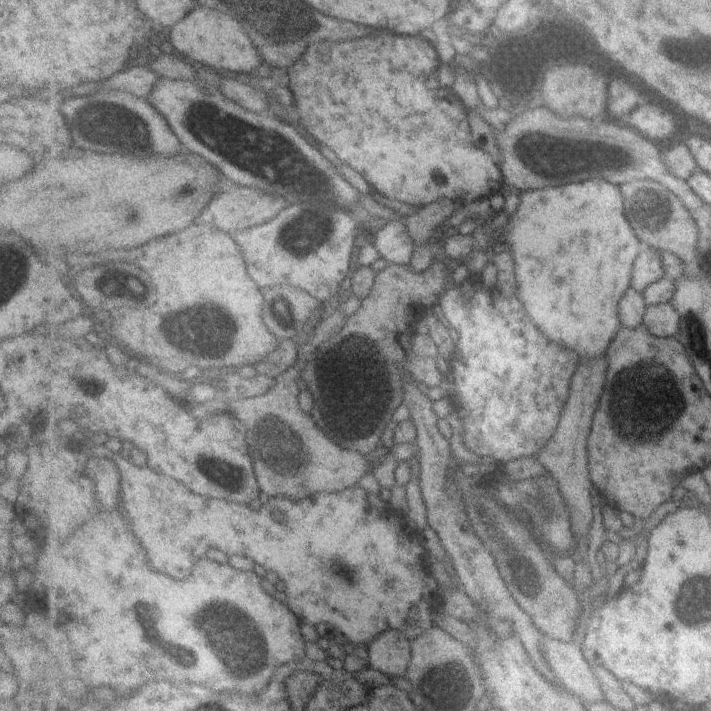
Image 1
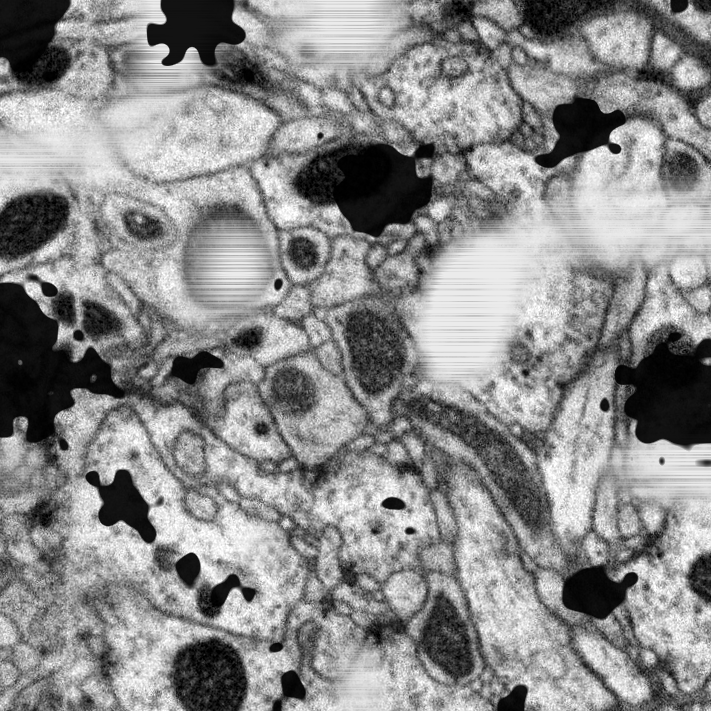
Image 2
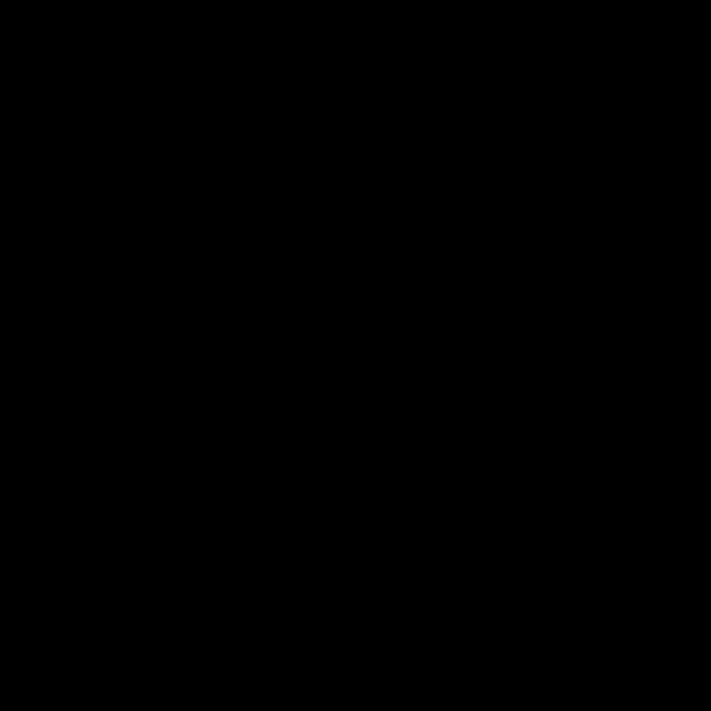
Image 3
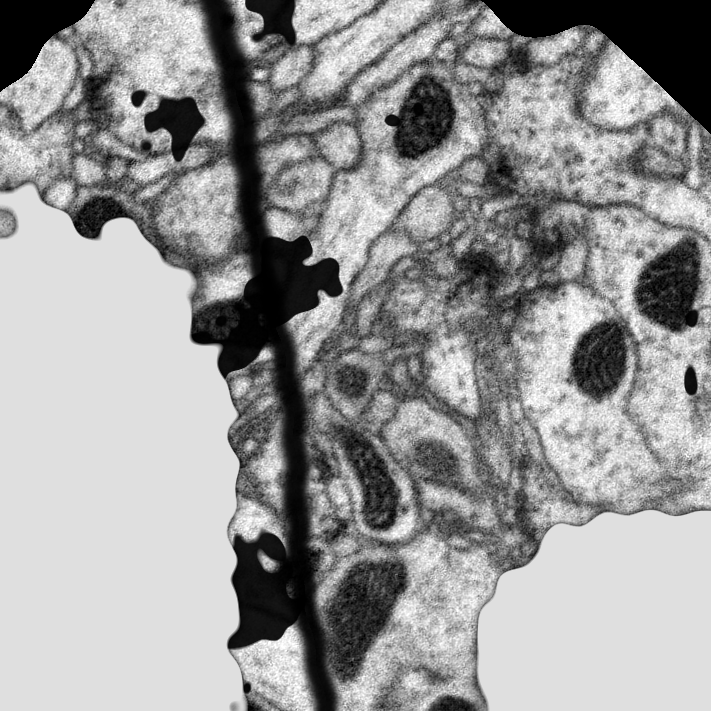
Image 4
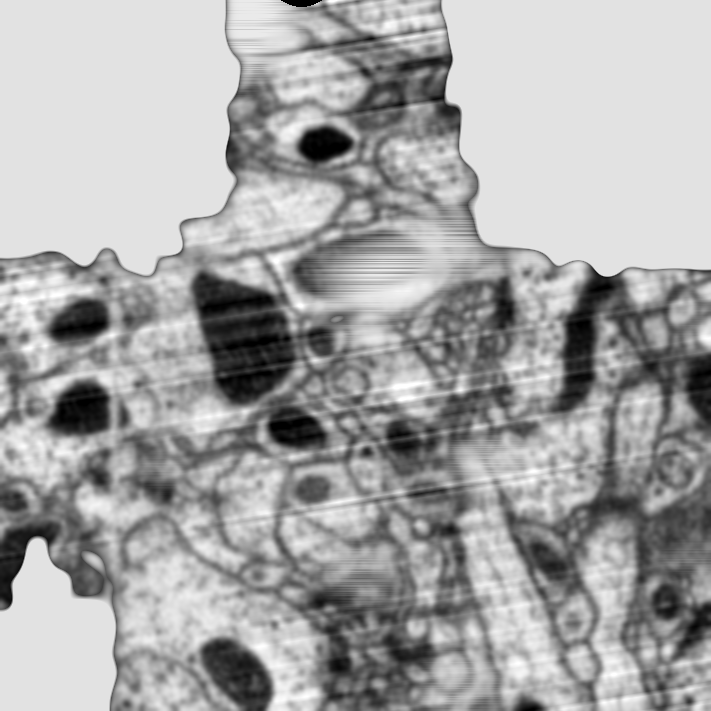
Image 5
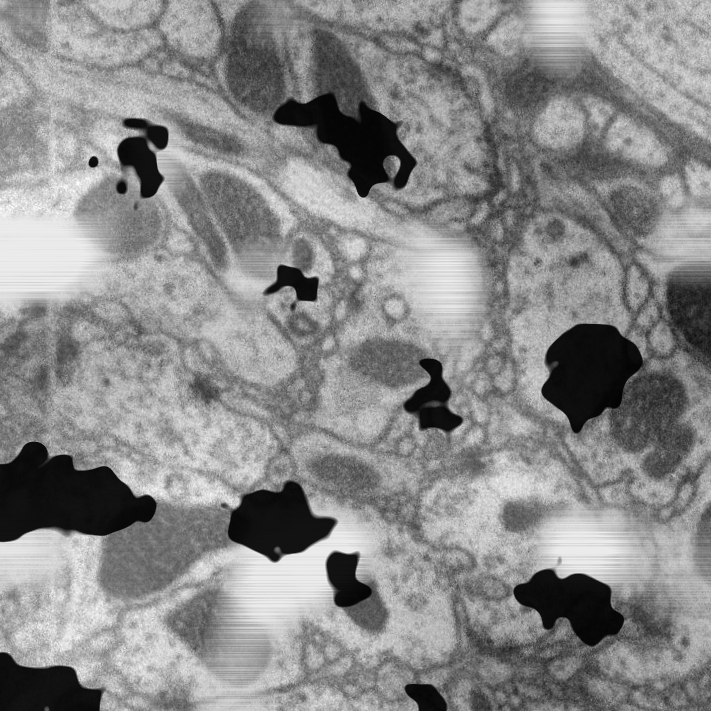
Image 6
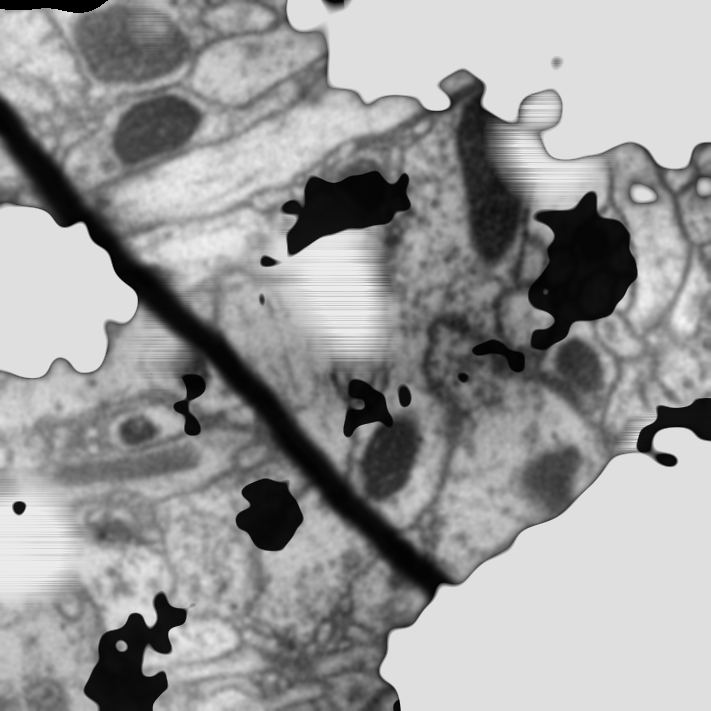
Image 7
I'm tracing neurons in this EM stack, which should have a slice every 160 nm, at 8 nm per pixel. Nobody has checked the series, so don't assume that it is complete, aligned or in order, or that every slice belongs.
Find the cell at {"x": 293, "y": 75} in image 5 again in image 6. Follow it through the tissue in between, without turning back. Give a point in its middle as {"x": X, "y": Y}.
{"x": 191, "y": 24}

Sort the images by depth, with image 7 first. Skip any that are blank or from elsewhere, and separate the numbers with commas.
7, 4, 5, 2, 1, 6

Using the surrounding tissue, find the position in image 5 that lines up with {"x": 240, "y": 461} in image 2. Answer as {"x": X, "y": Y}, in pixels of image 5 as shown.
{"x": 281, "y": 558}

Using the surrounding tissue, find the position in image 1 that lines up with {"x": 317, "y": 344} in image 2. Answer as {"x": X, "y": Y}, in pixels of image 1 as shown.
{"x": 290, "y": 394}

